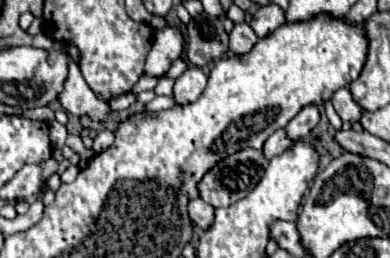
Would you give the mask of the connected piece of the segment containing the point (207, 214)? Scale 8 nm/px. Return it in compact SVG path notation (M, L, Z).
M195 197L193 201L189 201L187 205L187 211L189 211L189 217L193 223L197 223L201 229L207 229L213 221L213 207L207 205L205 201L201 201L201 197Z

